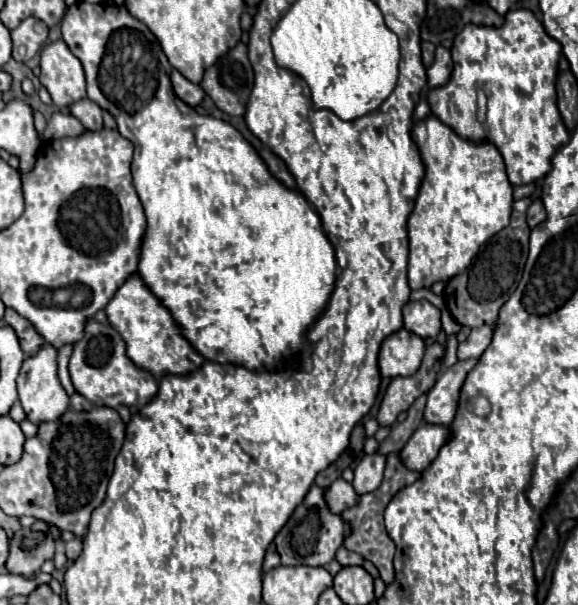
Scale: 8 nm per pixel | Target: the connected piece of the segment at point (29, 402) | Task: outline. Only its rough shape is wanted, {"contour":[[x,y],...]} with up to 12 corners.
{"contour":[[50,344],[16,380],[26,418],[40,426],[68,410]]}

